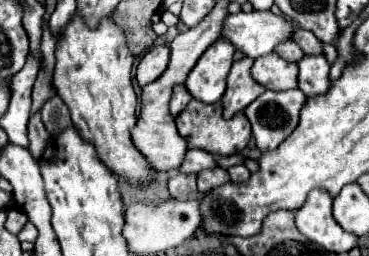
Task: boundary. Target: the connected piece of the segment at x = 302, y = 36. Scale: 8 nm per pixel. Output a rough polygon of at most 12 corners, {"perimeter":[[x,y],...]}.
{"perimeter":[[308,30],[290,34],[304,54],[322,54],[322,42]]}

